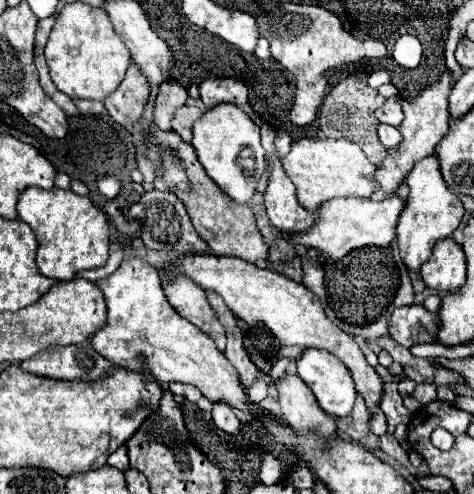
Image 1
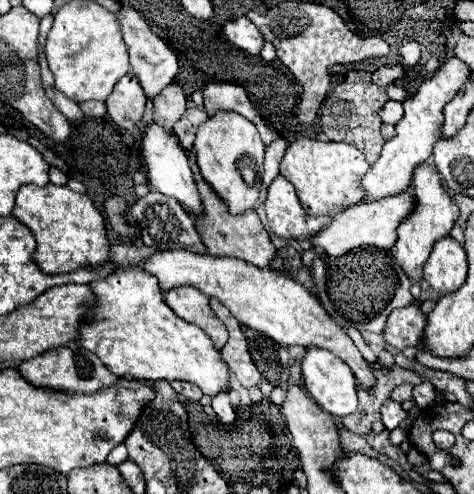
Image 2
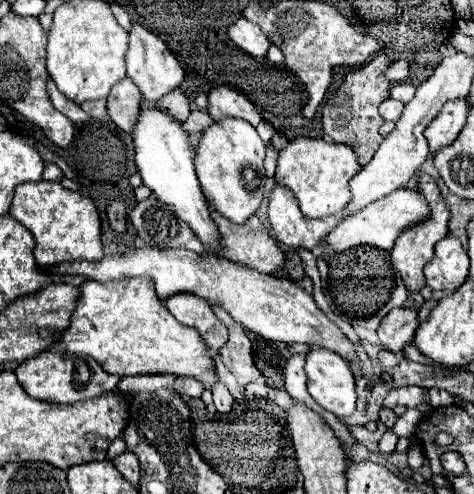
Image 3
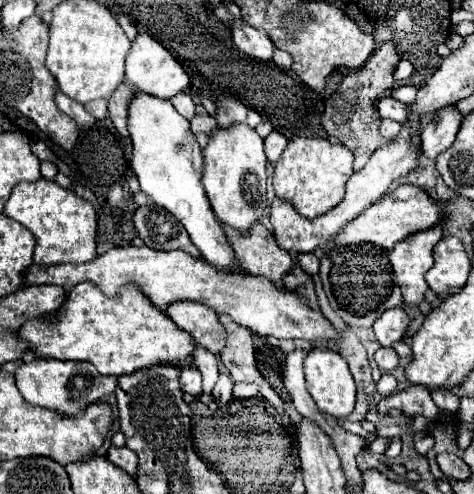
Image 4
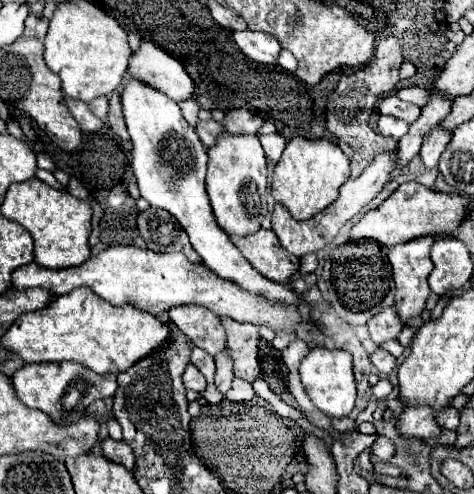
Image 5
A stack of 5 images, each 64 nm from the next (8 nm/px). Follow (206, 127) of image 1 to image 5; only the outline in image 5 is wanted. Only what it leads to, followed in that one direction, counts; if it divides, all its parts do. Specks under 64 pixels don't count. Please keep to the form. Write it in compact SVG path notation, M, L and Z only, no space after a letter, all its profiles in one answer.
M222 134L212 148L208 148L208 172L206 192L212 202L214 218L228 236L250 236L260 230L266 216L266 154L258 142L258 136L232 136Z

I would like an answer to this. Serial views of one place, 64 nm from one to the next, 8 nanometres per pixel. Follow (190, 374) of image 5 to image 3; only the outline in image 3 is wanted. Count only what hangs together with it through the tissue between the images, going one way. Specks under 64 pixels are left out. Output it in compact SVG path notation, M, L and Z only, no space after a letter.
M178 376L176 382L174 382L174 388L180 394L188 394L192 398L200 398L202 392L204 392L204 386L196 378L192 378L192 376Z

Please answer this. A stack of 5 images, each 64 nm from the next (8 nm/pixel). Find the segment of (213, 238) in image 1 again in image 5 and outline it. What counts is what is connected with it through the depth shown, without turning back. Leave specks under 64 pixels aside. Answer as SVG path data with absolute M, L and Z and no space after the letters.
M262 228L260 232L254 232L254 236L232 238L232 242L240 248L244 258L268 280L288 284L290 276L300 268L300 260L290 252L284 252L272 230Z

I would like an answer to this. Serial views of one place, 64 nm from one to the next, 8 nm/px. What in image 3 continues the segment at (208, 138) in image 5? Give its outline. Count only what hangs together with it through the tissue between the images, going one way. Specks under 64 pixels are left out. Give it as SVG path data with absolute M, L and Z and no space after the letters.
M194 110L194 112L190 114L190 118L184 122L184 128L190 132L190 140L192 140L194 146L198 146L198 142L200 142L200 138L202 138L202 132L204 132L206 128L210 128L212 124L214 124L214 120L212 120L210 114L204 112L204 110Z

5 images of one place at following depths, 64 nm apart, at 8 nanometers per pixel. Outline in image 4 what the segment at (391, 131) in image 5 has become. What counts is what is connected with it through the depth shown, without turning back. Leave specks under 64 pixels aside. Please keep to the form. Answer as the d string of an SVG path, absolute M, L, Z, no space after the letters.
M382 120L380 122L380 134L384 136L384 138L396 138L398 134L402 132L402 124L400 122L394 122L394 120Z

